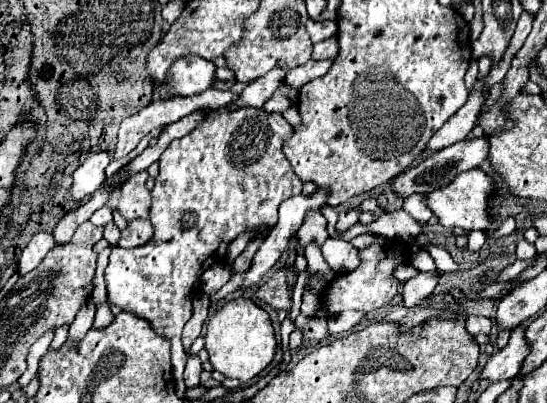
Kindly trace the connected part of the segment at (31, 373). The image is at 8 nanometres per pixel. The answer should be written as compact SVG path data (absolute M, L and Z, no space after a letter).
M47 331L43 337L39 337L30 347L27 355L27 370L17 381L20 386L26 386L34 379L37 374L39 362L48 351L51 341L53 341L53 331Z

